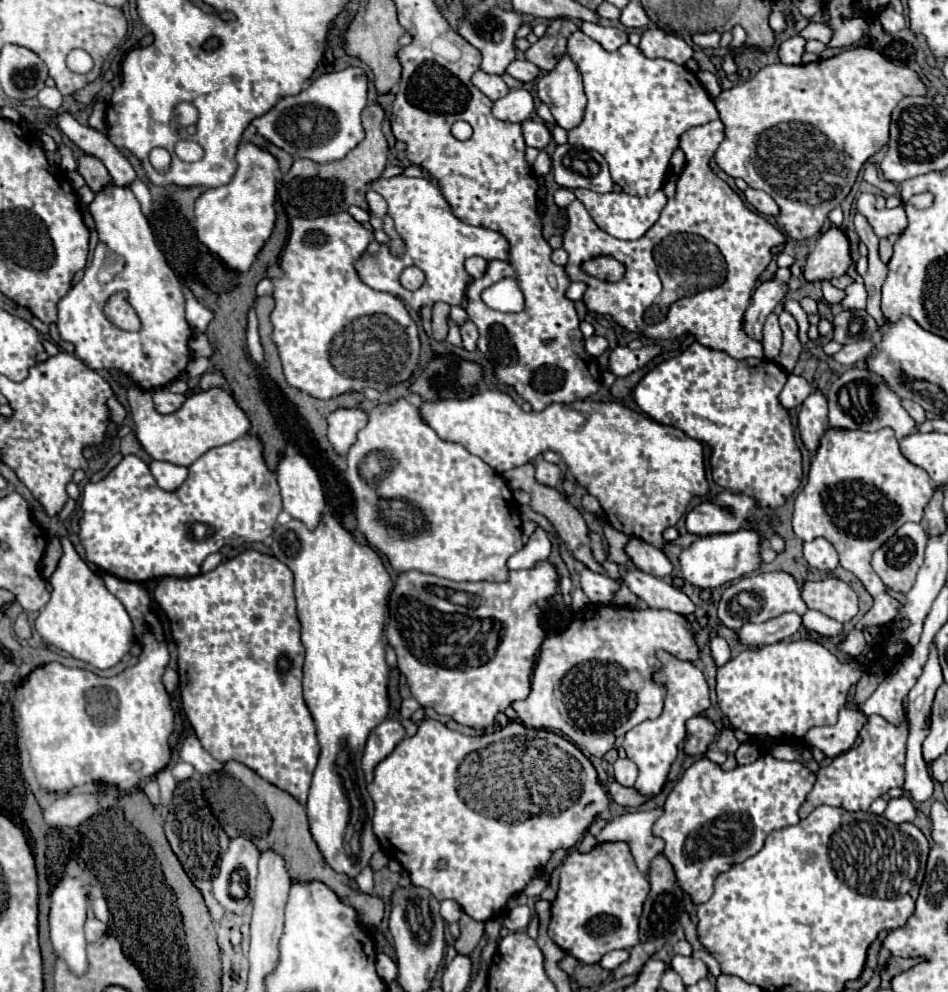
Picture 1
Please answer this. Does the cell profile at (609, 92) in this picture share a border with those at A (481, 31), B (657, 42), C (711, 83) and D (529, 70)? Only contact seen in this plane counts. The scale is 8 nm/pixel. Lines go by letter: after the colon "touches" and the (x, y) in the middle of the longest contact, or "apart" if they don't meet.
A: apart
B: touches (658, 57)
C: touches (704, 87)
D: apart

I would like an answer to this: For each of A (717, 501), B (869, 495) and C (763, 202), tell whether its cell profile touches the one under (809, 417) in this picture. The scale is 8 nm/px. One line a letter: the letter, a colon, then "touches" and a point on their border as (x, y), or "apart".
A: apart
B: touches (819, 440)
C: apart

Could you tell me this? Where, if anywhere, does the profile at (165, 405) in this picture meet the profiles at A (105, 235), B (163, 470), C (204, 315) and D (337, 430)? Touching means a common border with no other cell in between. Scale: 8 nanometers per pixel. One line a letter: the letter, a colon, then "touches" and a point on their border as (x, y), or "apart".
A: touches (157, 387)
B: apart
C: apart
D: apart

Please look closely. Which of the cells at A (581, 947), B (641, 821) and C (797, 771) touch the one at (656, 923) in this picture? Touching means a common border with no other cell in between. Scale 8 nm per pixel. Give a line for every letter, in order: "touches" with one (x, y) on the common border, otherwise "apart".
A: touches (641, 913)
B: touches (651, 861)
C: touches (674, 873)

